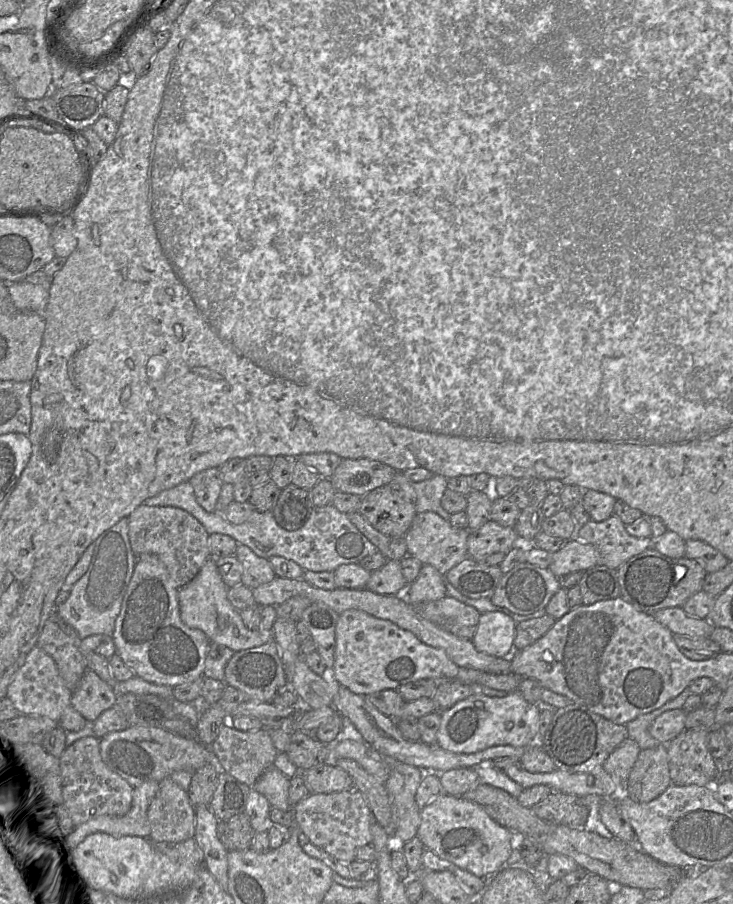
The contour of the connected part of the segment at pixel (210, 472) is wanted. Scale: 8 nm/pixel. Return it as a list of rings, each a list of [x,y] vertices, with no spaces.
[[[210,468],[195,474],[190,480],[198,504],[207,512],[216,511],[216,504],[223,480],[218,468]]]

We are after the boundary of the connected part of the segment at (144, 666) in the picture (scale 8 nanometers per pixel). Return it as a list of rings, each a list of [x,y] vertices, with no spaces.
[[[153,554],[137,556],[134,572],[124,594],[112,638],[116,653],[135,676],[145,681],[170,686],[187,684],[204,674],[210,640],[206,634],[190,628],[180,618],[178,589],[174,586],[165,565]]]

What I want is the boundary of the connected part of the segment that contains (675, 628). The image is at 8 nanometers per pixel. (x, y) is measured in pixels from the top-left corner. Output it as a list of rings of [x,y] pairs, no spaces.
[[[682,607],[664,608],[655,612],[653,616],[673,634],[709,638],[714,629],[708,619],[690,616]]]

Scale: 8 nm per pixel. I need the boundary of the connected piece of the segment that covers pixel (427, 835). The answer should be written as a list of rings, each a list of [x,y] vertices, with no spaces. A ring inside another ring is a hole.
[[[446,793],[430,800],[421,810],[421,823],[417,833],[426,849],[481,878],[507,861],[513,848],[514,835],[493,820],[478,804]]]

